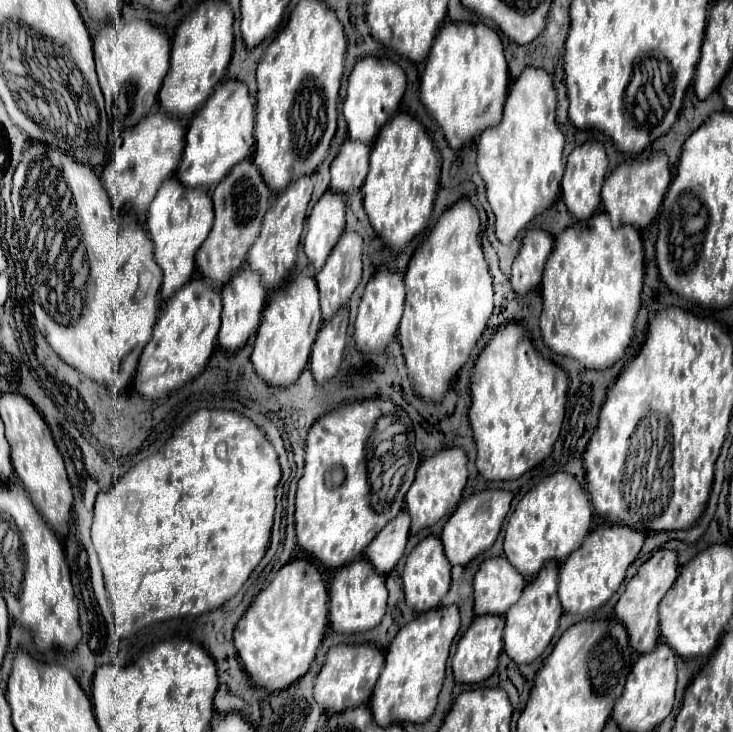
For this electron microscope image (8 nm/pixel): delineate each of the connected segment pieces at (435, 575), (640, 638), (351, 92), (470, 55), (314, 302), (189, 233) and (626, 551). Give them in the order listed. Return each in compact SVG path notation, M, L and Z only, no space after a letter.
M430 535L424 541L420 541L416 545L416 549L408 555L406 567L404 567L404 573L402 573L406 605L412 607L416 613L426 613L428 609L436 609L450 589L450 569L452 567L448 563L446 555L444 555L440 539Z
M660 549L656 551L640 569L638 573L628 581L626 591L622 593L622 597L618 599L614 613L616 619L626 627L628 631L628 641L630 645L638 651L638 653L650 653L660 637L660 629L658 629L658 603L662 601L662 597L668 593L668 589L674 585L678 577L678 563L676 563L676 553L674 551L666 551Z
M374 57L360 59L348 77L348 93L342 105L348 123L348 137L366 145L374 143L382 125L398 113L404 91L406 91L406 73L398 65L392 65L388 59L374 59Z
M444 23L426 59L426 67L422 73L422 85L420 85L420 101L428 109L428 113L434 117L434 121L442 127L448 145L454 151L460 151L466 143L476 141L484 129L500 123L504 103L508 97L508 85L510 85L508 63L504 57L502 41L494 29L482 23L480 25Z
M304 269L296 279L274 291L268 299L256 333L254 351L250 355L256 375L260 375L260 379L264 379L264 383L272 387L292 385L308 365L312 343L316 341L316 333L320 329L320 321L322 315L316 279L310 269Z
M174 177L168 179L160 189L156 199L148 211L148 231L154 241L154 259L162 269L162 299L172 297L184 281L190 281L194 273L194 255L208 237L214 223L214 207L208 193L200 193L198 189L186 191Z
M600 525L584 541L584 545L568 557L560 567L558 595L564 611L568 613L592 613L600 609L620 587L626 577L626 569L636 559L644 545L644 535L628 529L626 525Z

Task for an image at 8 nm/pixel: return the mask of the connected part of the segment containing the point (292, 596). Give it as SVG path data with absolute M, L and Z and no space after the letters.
M294 559L254 599L234 631L234 645L252 685L276 693L298 681L312 665L328 625L328 591L312 559Z

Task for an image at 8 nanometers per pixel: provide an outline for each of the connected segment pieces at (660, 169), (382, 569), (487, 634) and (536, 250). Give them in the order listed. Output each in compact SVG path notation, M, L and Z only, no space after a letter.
M656 153L640 163L622 163L616 167L602 187L602 209L610 215L612 225L632 225L636 229L646 229L658 215L664 193L672 181L666 153Z
M400 513L368 545L366 557L368 561L372 561L372 567L376 569L376 573L388 575L396 567L396 563L400 561L406 549L408 529L410 529L410 517L408 513Z
M498 615L474 619L452 657L452 671L458 683L480 683L496 671L504 647L502 631L504 619Z
M534 229L524 237L522 249L512 265L512 277L510 277L512 289L518 295L526 295L528 291L538 289L546 259L552 253L552 245L554 239L542 229Z

